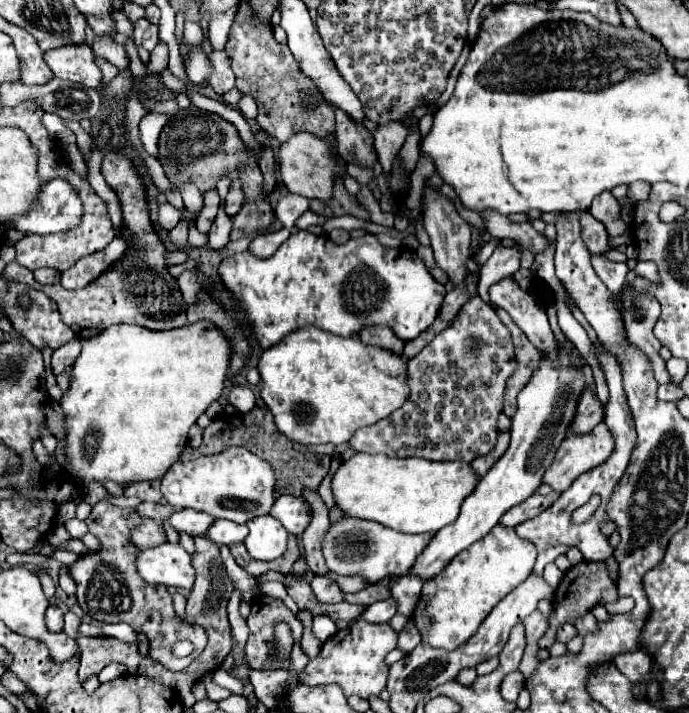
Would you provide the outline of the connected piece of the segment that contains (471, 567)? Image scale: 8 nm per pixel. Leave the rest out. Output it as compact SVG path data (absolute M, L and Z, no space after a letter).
M496 525L482 541L458 553L438 577L422 587L420 601L412 615L416 629L422 635L422 643L438 649L460 647L474 635L496 603L526 581L532 573L534 561L536 549L530 541L520 539L512 527Z

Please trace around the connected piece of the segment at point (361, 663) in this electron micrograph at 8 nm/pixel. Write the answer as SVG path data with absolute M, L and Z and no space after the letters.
M358 619L350 621L346 629L340 629L322 645L320 655L308 661L306 669L298 675L298 679L304 685L340 685L346 697L380 697L380 693L386 689L388 677L384 657L396 647L396 641L398 633L394 633L388 623L366 623Z

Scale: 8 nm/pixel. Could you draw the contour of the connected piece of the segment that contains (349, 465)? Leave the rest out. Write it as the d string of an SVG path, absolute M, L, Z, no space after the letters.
M354 453L332 475L332 495L344 517L382 523L400 533L436 533L452 523L466 495L474 491L478 477L462 461L426 461L420 457L388 457Z

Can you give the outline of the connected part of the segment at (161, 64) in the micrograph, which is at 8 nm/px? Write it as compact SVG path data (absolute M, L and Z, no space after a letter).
M160 41L154 51L150 53L150 61L148 61L148 71L150 75L160 75L164 69L168 67L168 47L164 41Z

